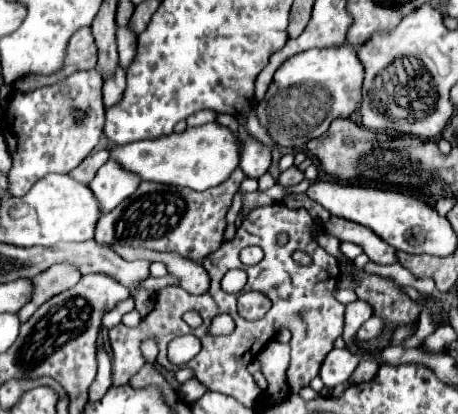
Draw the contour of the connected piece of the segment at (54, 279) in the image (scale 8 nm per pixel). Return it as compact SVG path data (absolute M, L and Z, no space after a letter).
M63 262L63 264L55 264L51 268L47 268L43 274L37 274L33 278L35 282L35 298L31 298L29 306L25 306L23 310L19 310L19 322L25 324L31 314L35 314L35 310L47 302L49 298L53 298L55 294L63 292L63 290L69 290L71 286L75 286L81 278L81 272L77 270L77 266L69 264L69 262Z

